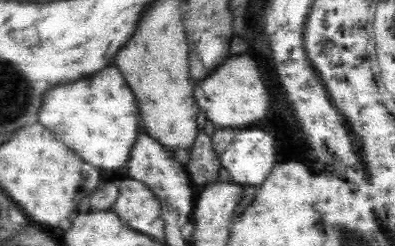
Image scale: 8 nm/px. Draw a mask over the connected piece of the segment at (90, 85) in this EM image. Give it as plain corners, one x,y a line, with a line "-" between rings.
115,65
73,83
52,87
43,97
36,120
59,135
59,139
63,137
63,143
67,143
67,147
71,147
71,151
75,151
85,163
117,173
122,173
129,161
141,127
138,100

